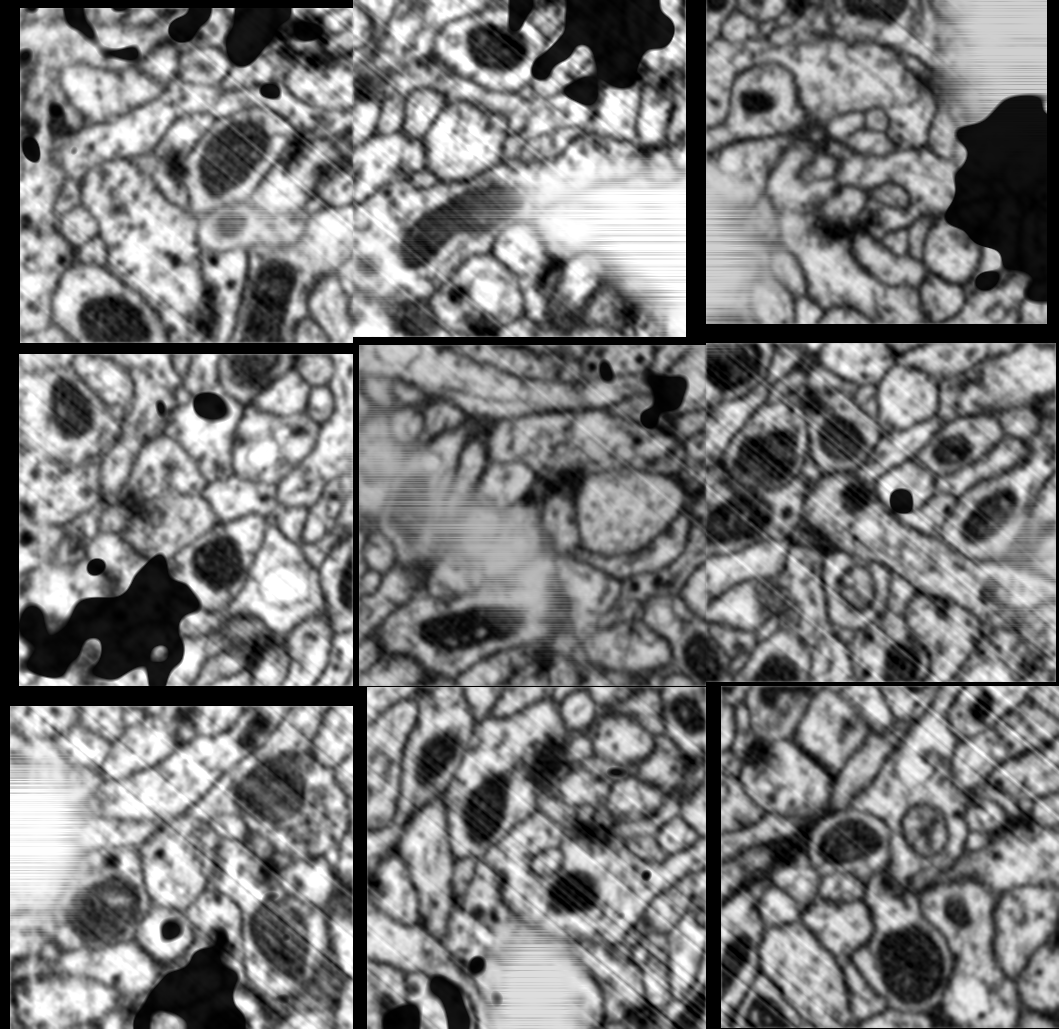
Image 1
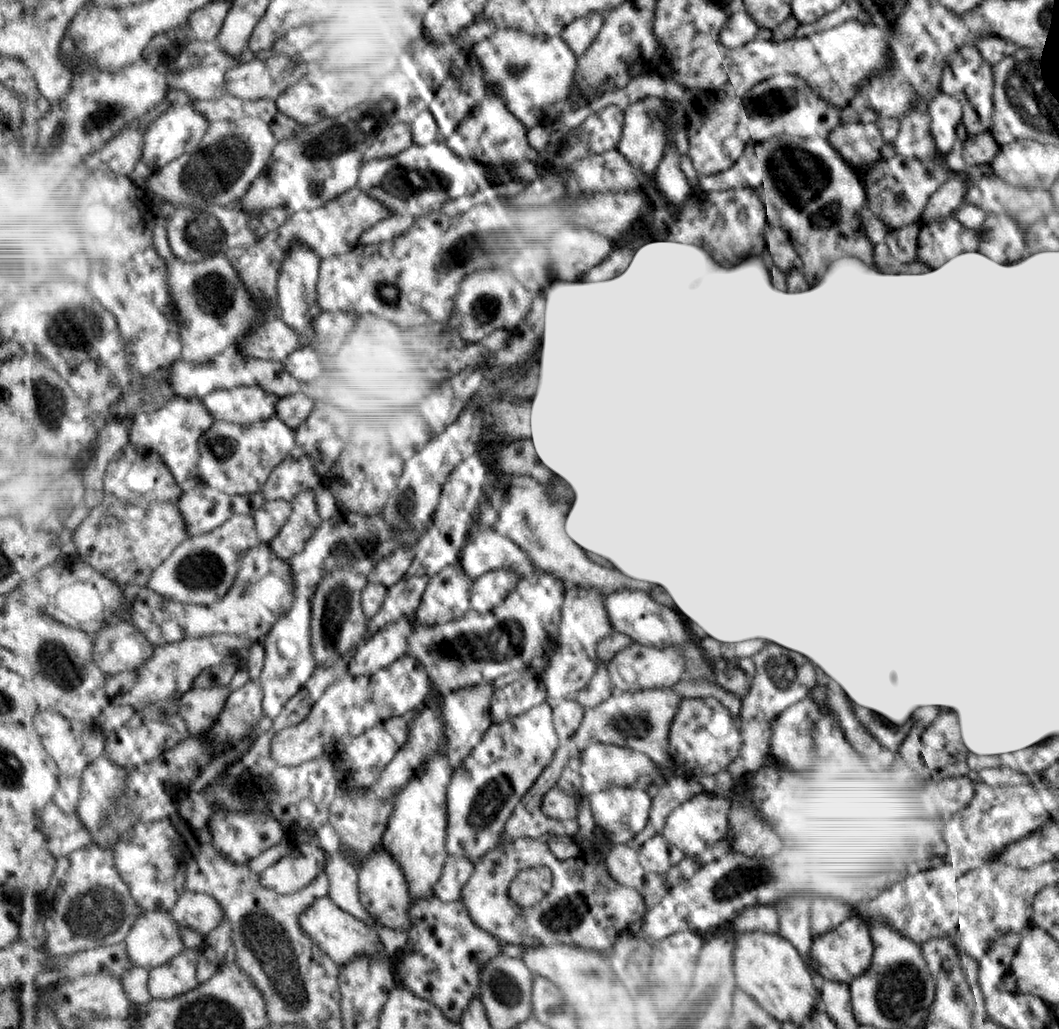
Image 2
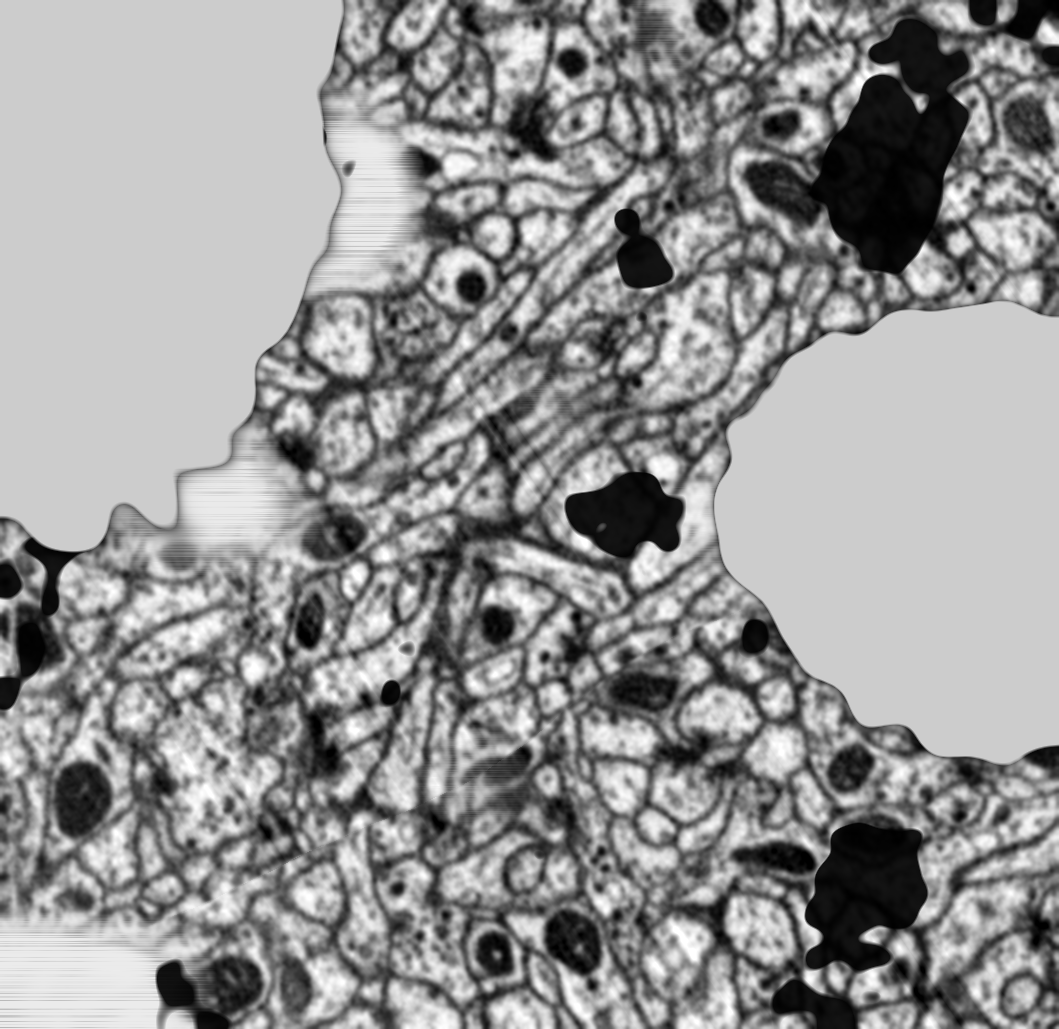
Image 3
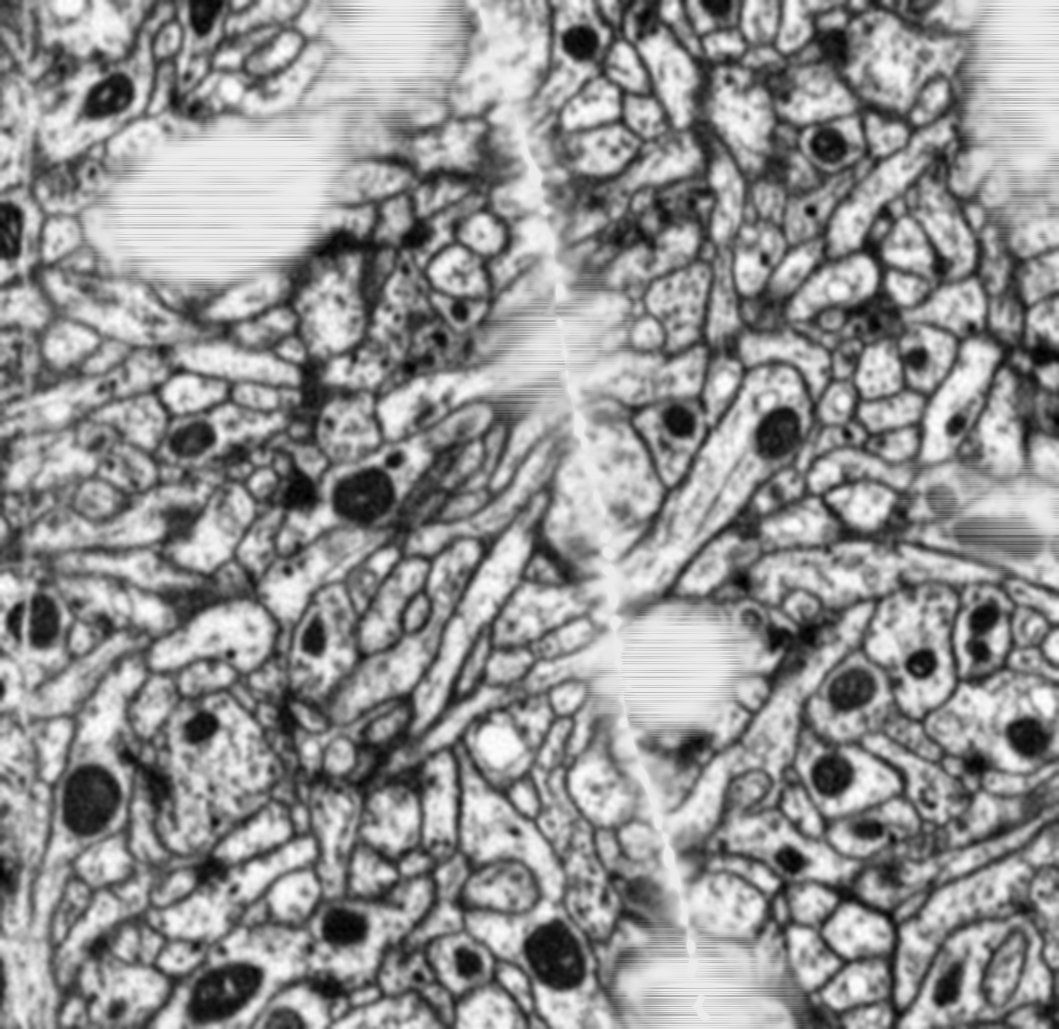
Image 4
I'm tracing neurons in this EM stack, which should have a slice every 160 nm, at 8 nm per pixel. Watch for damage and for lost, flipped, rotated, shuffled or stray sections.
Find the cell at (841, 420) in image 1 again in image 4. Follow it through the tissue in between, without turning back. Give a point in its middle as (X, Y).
(783, 346)

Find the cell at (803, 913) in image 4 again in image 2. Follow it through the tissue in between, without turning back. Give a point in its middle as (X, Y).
(826, 914)

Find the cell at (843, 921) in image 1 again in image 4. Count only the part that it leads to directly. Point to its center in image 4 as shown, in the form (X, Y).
(854, 931)

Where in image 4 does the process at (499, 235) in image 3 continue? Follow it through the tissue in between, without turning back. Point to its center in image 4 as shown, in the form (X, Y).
(485, 233)

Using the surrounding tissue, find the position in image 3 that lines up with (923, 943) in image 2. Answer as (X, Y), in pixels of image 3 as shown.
(929, 917)

